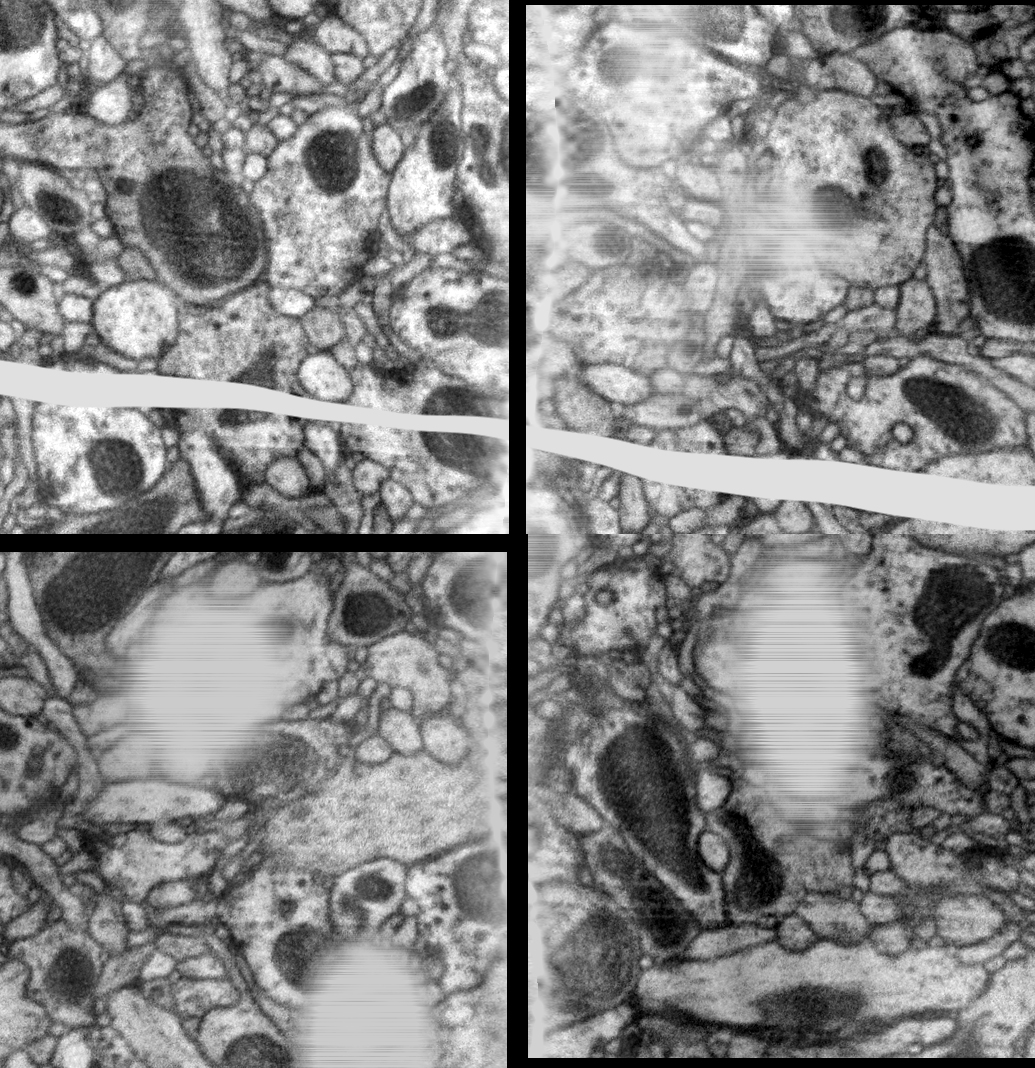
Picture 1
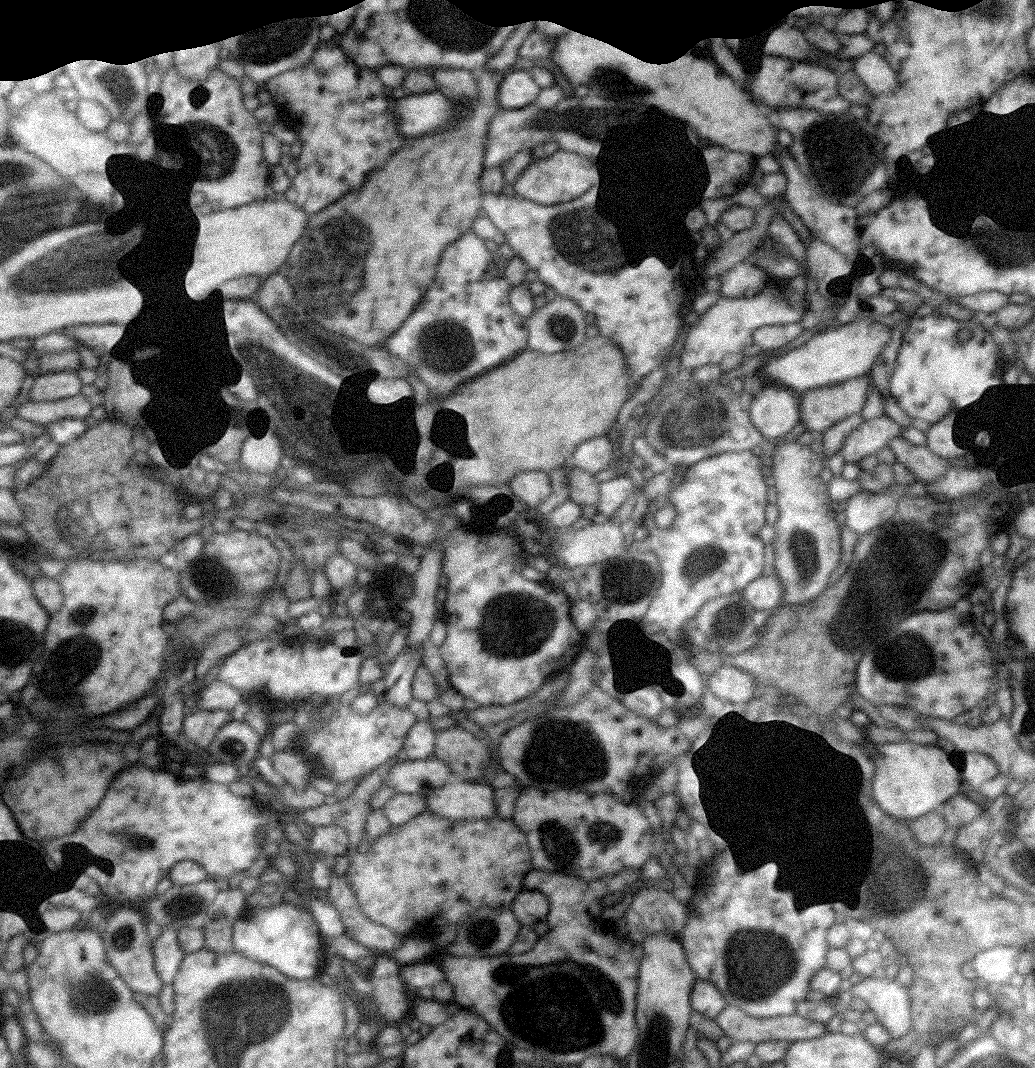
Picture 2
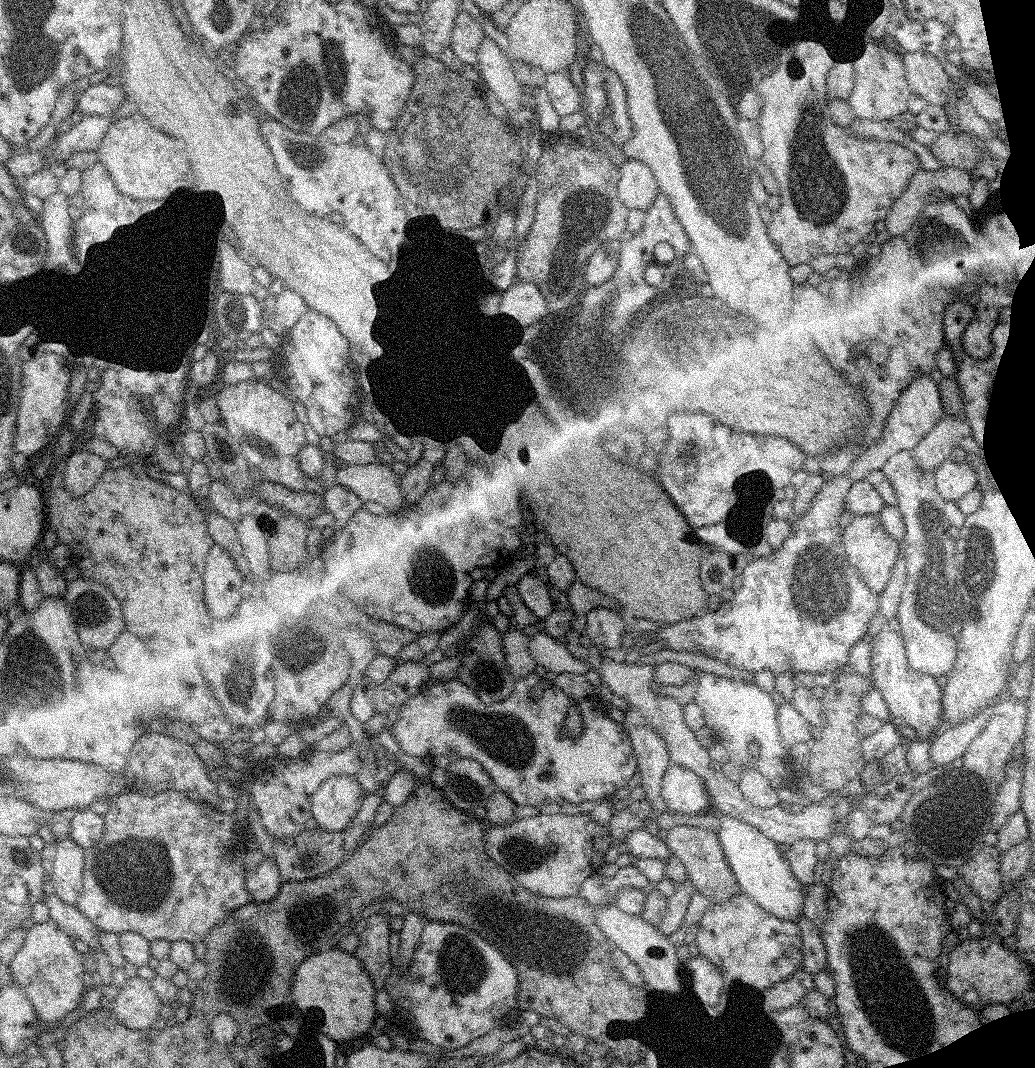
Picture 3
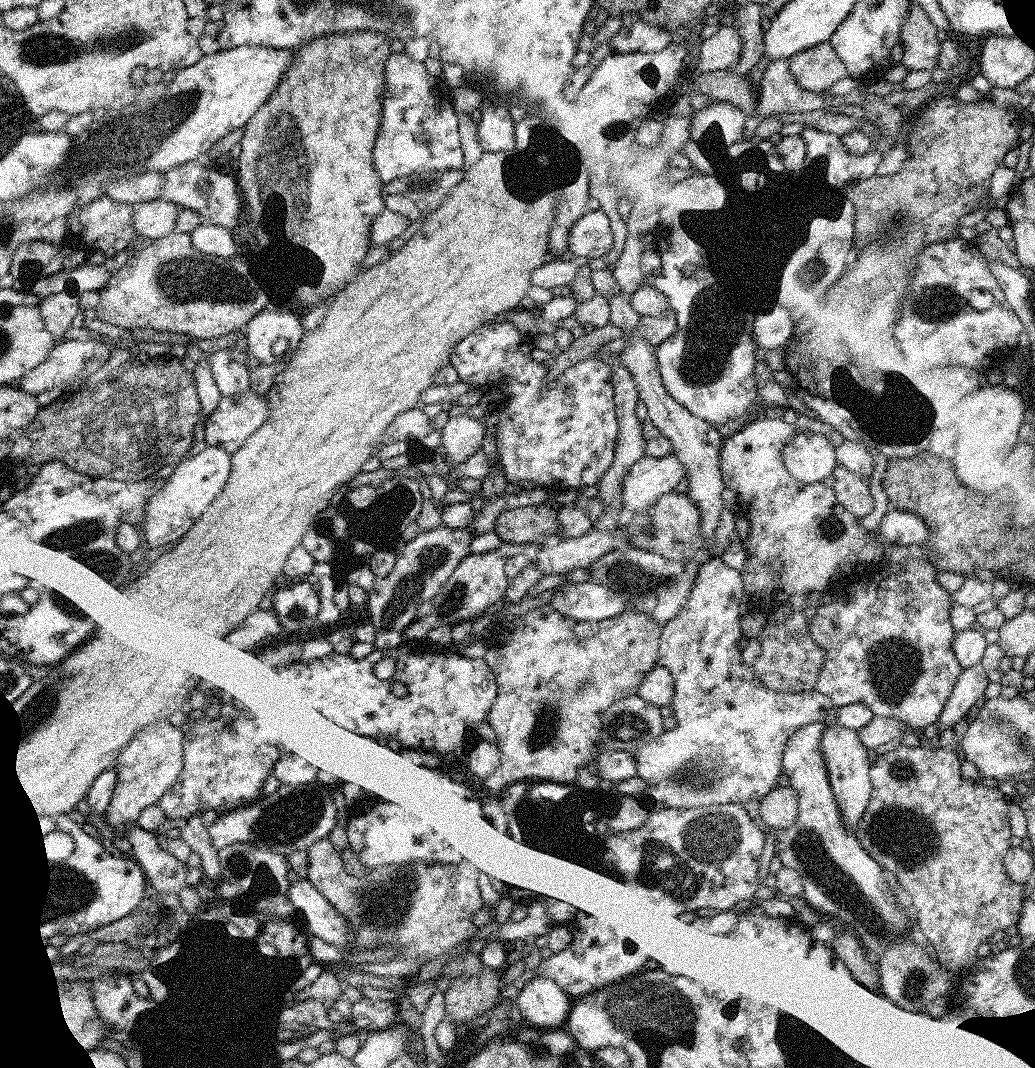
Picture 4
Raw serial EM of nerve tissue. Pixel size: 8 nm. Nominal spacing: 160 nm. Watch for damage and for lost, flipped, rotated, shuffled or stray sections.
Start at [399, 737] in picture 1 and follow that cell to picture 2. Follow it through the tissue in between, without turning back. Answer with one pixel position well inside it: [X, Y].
[584, 488]

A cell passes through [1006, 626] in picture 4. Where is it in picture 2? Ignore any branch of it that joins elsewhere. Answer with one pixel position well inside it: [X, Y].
[885, 997]

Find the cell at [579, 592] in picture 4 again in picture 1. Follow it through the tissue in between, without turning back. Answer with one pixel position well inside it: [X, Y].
[618, 384]

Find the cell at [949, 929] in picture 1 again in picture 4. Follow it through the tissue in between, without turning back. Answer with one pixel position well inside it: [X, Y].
[8, 343]

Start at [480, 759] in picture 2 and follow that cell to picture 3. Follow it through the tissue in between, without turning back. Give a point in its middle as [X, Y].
[287, 547]

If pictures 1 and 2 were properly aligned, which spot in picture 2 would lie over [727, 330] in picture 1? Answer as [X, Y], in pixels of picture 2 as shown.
[346, 872]

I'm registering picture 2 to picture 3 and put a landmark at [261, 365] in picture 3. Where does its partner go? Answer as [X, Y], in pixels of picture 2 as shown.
[275, 727]

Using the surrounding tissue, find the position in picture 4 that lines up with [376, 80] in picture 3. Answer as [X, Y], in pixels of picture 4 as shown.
[62, 500]

